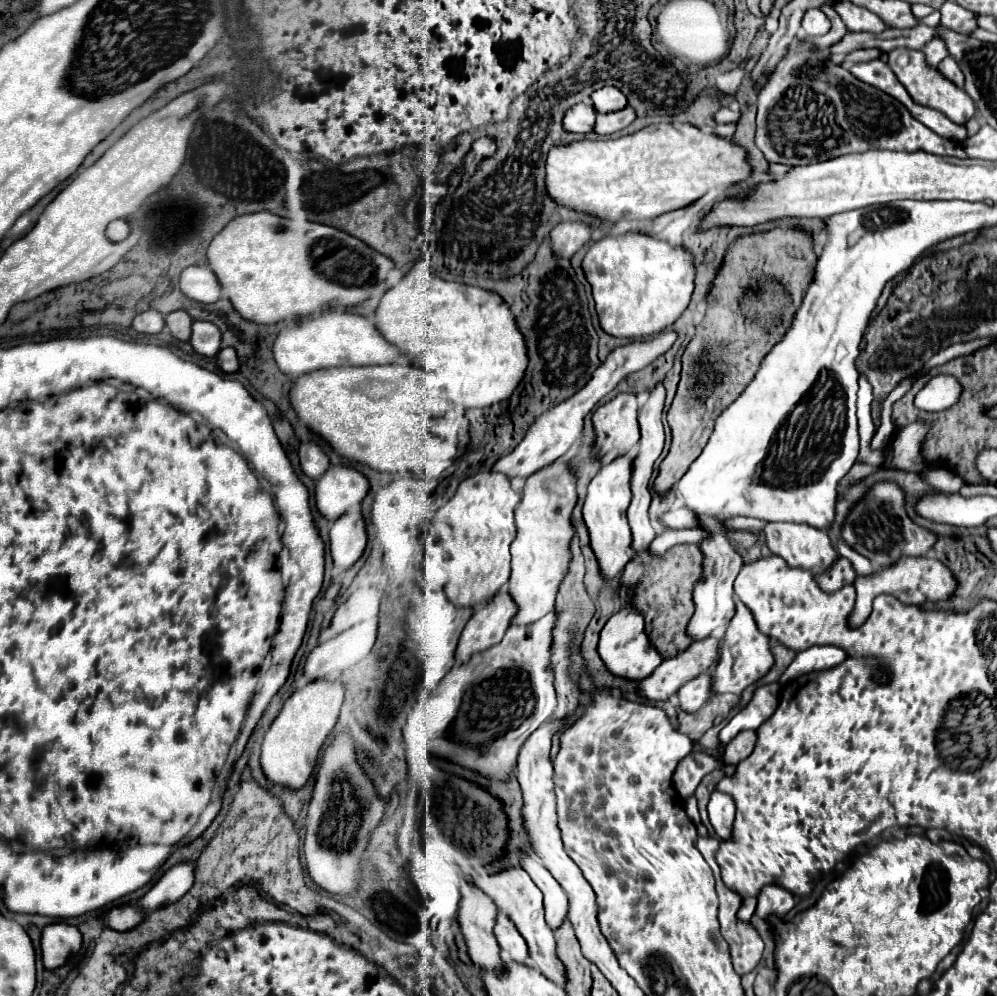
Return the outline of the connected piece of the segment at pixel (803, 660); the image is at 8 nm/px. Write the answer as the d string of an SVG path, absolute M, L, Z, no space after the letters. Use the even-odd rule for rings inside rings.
M812 646L804 652L798 652L794 662L786 668L786 672L780 676L780 684L786 684L788 680L794 680L798 676L816 672L816 670L830 670L838 666L838 652L836 646Z

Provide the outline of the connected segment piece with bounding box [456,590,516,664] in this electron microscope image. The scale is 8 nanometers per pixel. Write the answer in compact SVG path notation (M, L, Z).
M506 590L498 592L492 600L478 604L460 634L456 648L458 664L464 664L472 658L472 654L484 652L498 644L506 634L506 628L510 626L514 614L516 604Z

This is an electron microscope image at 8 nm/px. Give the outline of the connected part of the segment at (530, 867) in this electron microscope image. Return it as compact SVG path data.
M522 852L520 864L536 882L536 886L542 890L546 922L552 930L556 930L556 924L560 924L560 920L564 920L568 914L568 898L564 896L564 890L560 888L560 884L556 884L552 874L528 852Z

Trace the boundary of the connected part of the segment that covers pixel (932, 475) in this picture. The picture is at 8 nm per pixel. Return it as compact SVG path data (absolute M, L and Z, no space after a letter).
M926 468L922 472L922 476L928 480L930 486L934 486L942 492L948 492L948 494L956 494L964 486L964 480L958 474L954 474L952 470L930 470L930 468Z

